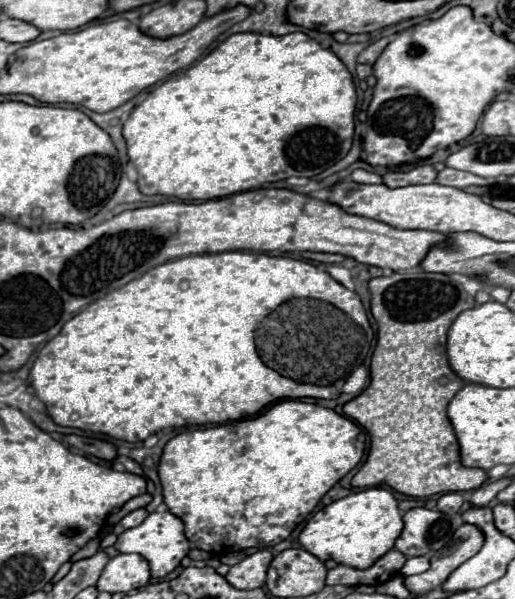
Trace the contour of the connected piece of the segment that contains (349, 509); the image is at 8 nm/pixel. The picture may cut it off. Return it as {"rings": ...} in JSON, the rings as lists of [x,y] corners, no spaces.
{"rings":[[[371,487],[337,499],[329,507],[315,513],[301,531],[299,543],[321,561],[333,559],[335,563],[349,565],[353,569],[369,569],[375,561],[379,561],[379,557],[383,557],[383,553],[393,549],[401,531],[403,515],[393,493],[389,489]]]}

